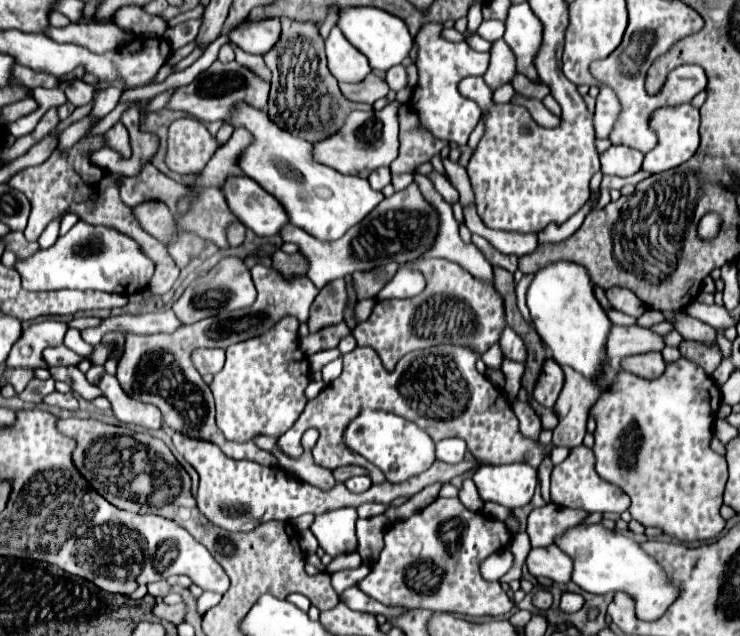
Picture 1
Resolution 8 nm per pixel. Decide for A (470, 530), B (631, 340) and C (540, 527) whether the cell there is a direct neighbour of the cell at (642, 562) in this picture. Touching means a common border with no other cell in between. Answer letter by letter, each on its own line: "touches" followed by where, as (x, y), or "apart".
A: apart
B: apart
C: touches (564, 531)

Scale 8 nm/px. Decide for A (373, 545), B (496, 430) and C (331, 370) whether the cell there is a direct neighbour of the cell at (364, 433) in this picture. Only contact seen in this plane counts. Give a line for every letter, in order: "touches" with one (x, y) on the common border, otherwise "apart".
A: apart
B: touches (386, 412)
C: apart

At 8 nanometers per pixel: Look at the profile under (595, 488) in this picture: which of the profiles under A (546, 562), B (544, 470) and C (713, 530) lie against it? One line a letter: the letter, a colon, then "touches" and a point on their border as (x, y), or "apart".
A: apart
B: touches (549, 484)
C: touches (609, 481)

